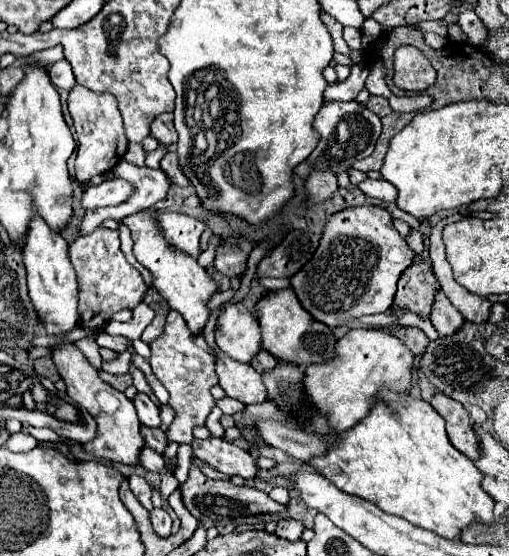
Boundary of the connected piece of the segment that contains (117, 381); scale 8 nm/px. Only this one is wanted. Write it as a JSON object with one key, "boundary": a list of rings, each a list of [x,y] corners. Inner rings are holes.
{"boundary":[[[100,369],[98,375],[100,375],[102,381],[106,381],[108,385],[112,385],[118,391],[124,391],[124,389],[128,389],[132,385],[132,375],[130,373],[126,373],[126,375],[110,375],[110,373],[106,373],[106,371]]]}

